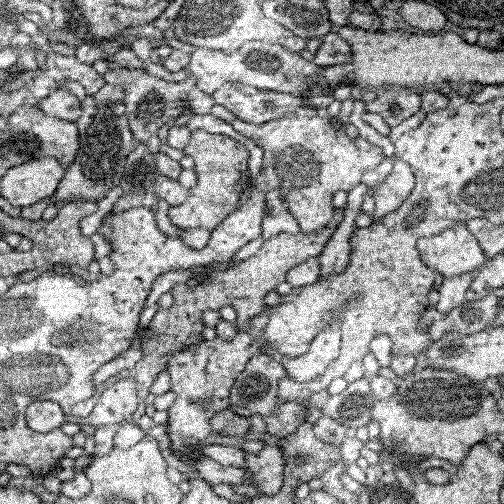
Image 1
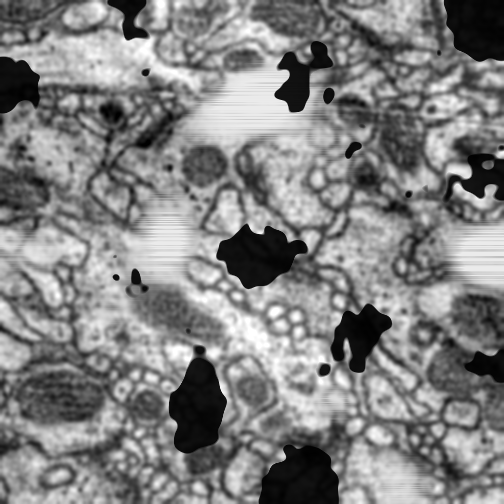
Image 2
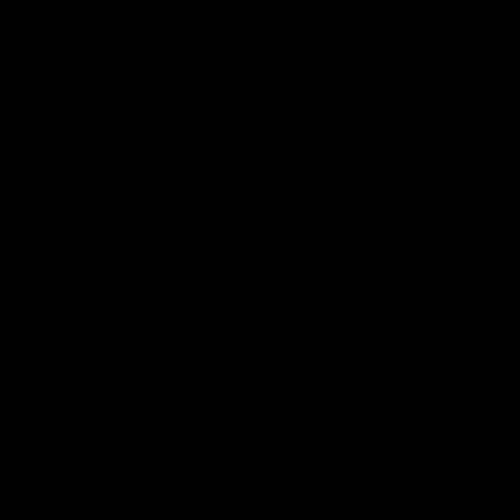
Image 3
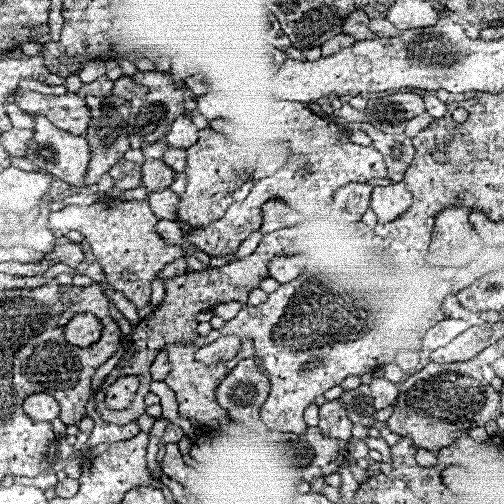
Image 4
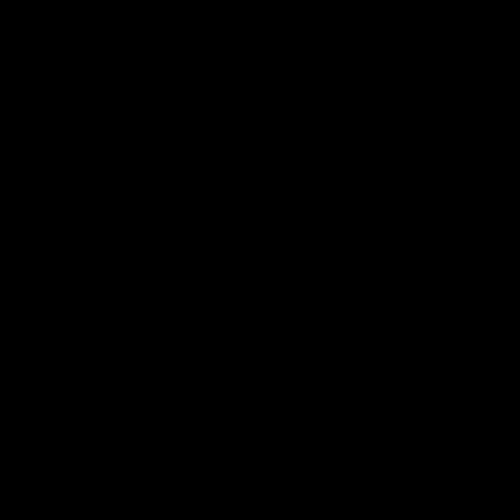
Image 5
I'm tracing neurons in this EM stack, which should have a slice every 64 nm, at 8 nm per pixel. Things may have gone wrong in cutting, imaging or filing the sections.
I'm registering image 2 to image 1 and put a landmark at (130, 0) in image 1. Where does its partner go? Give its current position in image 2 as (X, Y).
(373, 0)

